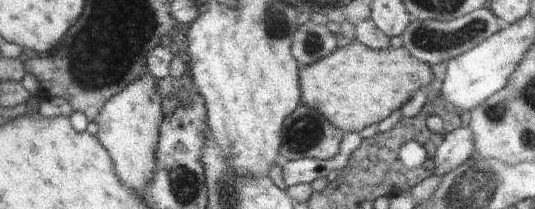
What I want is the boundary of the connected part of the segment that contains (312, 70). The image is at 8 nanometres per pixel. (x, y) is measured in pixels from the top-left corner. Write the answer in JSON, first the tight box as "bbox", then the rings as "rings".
{"bbox":[301,41,438,133],"rings":[[[358,41],[333,51],[318,63],[319,67],[313,63],[301,73],[303,104],[318,109],[343,133],[379,124],[438,77],[430,64],[418,61],[403,47],[373,50]]]}

